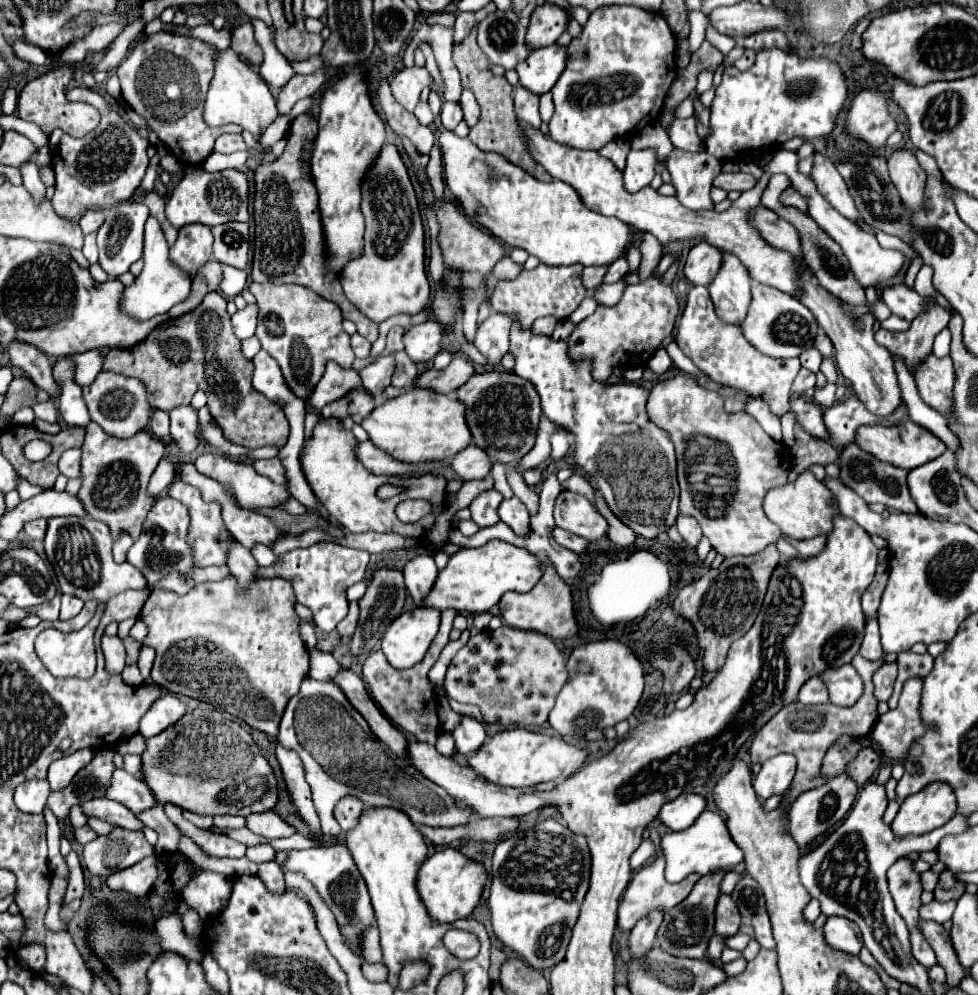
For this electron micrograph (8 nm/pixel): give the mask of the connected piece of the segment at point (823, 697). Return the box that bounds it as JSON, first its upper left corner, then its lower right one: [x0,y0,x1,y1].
[799,676,829,704]

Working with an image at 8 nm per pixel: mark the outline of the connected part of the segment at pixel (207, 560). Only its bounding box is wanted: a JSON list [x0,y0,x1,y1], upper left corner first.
[169,480,237,568]

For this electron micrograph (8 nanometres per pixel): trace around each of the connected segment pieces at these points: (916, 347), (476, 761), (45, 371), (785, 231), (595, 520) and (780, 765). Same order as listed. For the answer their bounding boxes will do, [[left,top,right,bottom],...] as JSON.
[[875,300,951,376],[467,728,589,788],[9,342,61,398],[753,208,803,258],[555,490,609,542],[753,754,795,800]]

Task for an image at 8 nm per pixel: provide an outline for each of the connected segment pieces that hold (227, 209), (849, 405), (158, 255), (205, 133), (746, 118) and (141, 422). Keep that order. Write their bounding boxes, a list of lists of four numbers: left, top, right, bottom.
[[167,168,249,228],[823,396,907,444],[123,218,191,322],[117,32,243,166],[705,48,849,158],[83,372,151,438]]

